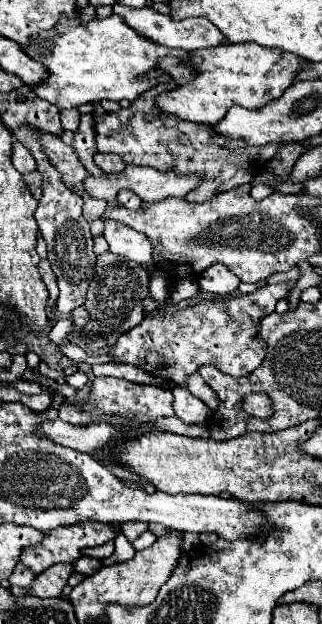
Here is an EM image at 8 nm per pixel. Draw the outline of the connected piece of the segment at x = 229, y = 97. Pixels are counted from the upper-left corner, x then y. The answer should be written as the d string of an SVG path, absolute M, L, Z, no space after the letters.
M253 42L203 48L189 52L181 62L193 72L193 78L159 94L155 100L163 114L173 114L197 124L217 124L235 104L253 110L265 106L265 102L281 96L293 84L295 74L303 66L303 60L289 52L275 52L275 48L265 48Z

